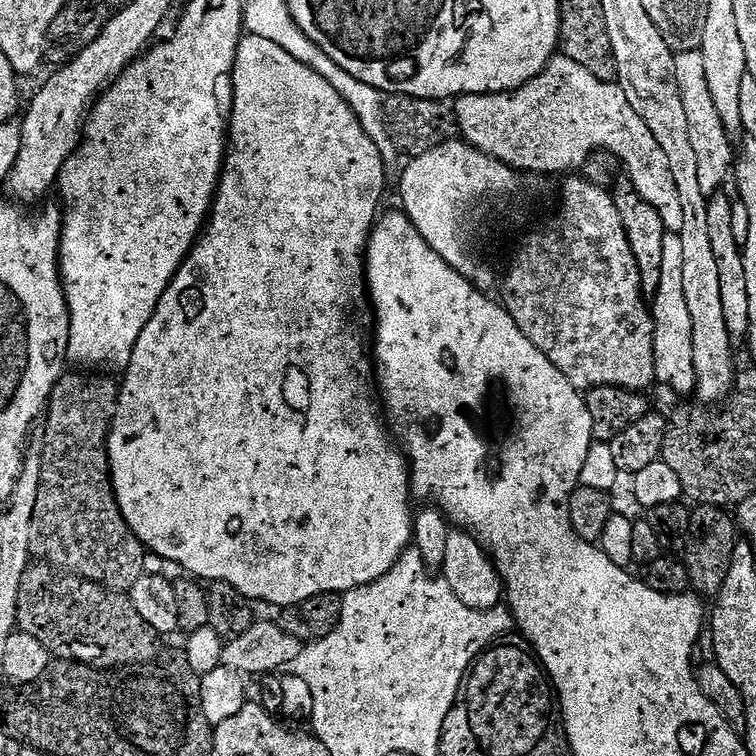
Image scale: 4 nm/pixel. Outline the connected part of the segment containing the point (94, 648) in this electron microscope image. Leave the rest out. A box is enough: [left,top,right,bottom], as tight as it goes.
[16,566,158,664]

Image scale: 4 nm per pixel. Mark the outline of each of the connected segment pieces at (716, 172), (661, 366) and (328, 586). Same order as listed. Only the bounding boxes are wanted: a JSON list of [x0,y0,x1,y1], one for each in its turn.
[[676,50,734,197],[650,233,696,395],[108,34,414,610]]

